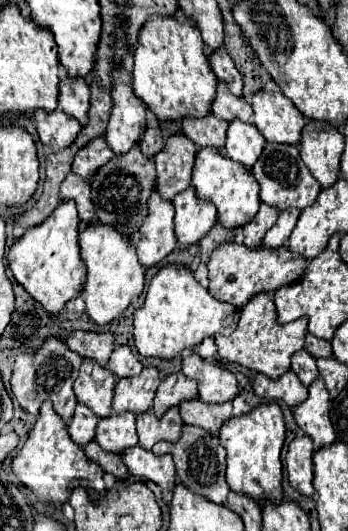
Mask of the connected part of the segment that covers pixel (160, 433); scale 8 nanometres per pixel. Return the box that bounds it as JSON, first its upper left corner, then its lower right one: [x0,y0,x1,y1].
[136,407,182,449]

